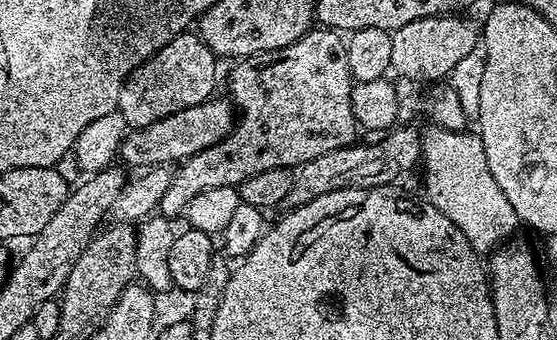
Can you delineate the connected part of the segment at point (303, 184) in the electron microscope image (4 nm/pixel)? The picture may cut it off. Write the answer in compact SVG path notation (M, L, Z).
M403 124L382 135L382 140L377 140L374 144L358 142L350 144L348 148L331 150L331 154L319 154L319 158L311 158L311 162L293 172L291 191L287 193L284 207L298 208L319 194L331 194L335 190L397 184L404 172L411 171L413 167L416 169L419 164L419 131L413 124Z

